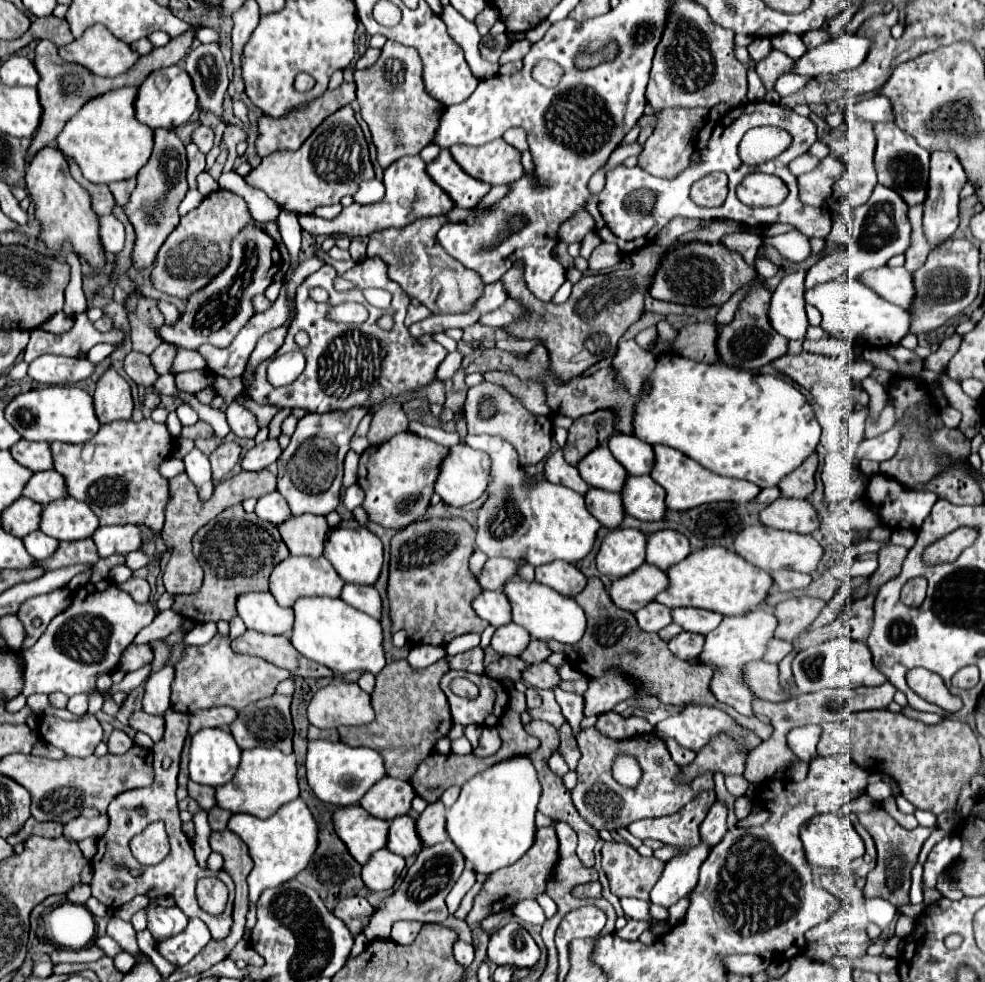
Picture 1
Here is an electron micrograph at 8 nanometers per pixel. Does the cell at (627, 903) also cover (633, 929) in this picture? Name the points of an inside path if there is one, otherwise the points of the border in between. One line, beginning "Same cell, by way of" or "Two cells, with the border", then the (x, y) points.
Two cells, with the border (632, 919), (648, 921), (650, 928)

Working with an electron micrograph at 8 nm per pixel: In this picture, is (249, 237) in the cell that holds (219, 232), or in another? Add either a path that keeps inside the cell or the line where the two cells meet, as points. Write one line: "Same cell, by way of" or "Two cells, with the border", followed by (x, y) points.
Two cells, with the border (228, 262), (229, 245), (232, 243), (233, 237), (236, 237), (237, 233), (240, 233), (240, 230), (242, 228), (245, 228), (247, 225), (257, 225)

